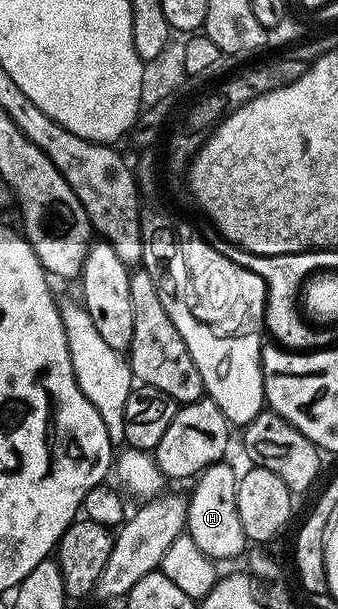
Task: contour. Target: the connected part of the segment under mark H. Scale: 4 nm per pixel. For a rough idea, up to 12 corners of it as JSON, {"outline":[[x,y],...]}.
{"outline":[[238,471],[200,472],[186,534],[213,561],[243,556]]}

